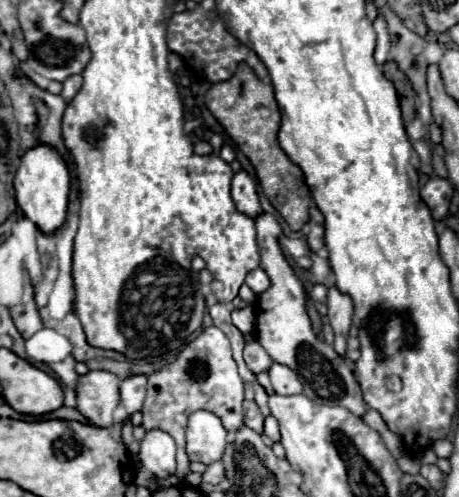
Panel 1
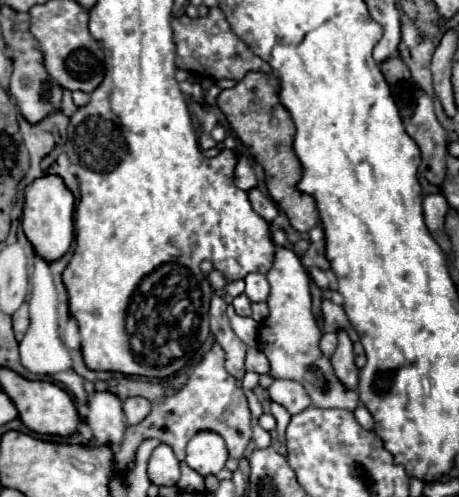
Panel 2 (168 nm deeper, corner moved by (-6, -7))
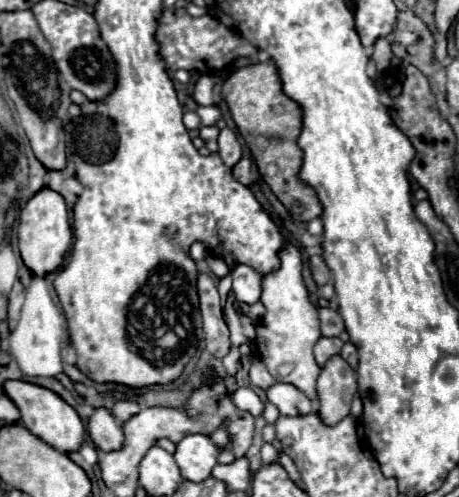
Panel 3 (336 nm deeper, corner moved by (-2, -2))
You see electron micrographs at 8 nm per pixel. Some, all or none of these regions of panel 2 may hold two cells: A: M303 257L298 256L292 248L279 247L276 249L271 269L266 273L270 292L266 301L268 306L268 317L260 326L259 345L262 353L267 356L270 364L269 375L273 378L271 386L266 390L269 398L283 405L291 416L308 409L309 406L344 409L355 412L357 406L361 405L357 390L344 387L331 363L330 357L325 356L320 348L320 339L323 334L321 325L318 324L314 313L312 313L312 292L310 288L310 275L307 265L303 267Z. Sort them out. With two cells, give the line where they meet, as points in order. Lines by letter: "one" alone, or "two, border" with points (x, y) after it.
A: two, border (274, 378), (296, 380), (303, 387), (312, 405)

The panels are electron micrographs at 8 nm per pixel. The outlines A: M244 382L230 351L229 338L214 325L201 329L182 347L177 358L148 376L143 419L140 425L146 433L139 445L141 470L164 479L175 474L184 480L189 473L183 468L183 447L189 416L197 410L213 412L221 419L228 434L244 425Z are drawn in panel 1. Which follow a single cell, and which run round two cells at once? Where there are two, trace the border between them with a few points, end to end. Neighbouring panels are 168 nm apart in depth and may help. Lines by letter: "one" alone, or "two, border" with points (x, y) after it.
A: two, border (146, 431), (153, 428), (161, 429), (175, 442), (174, 473)

